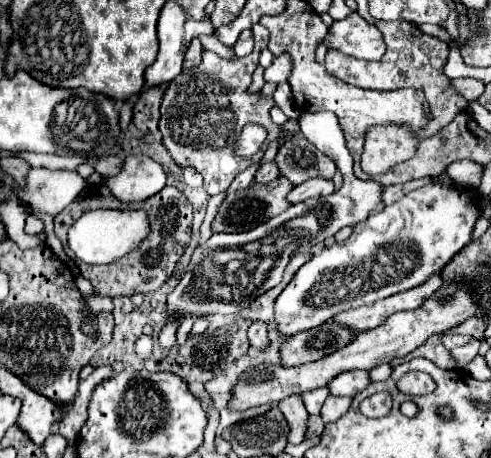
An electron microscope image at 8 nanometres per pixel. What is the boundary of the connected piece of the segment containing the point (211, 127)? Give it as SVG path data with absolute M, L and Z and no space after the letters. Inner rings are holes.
M261 23L253 27L253 35L255 35L255 49L247 59L225 61L219 55L205 51L203 63L195 69L177 75L163 95L161 103L163 145L179 167L193 167L205 177L205 191L209 195L225 191L229 183L235 179L235 175L247 169L249 165L257 163L263 157L265 147L279 137L279 127L273 125L269 117L269 109L275 105L273 99L271 97L263 99L259 93L255 95L247 93L247 87L251 85L251 75L259 65L259 53L269 43L269 31ZM247 123L257 123L265 127L267 139L257 155L239 157L235 153L235 141Z

